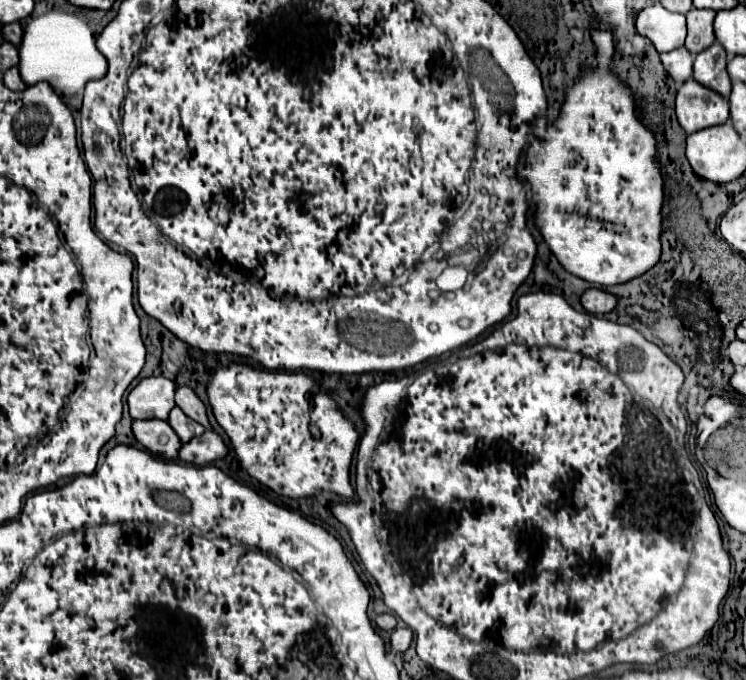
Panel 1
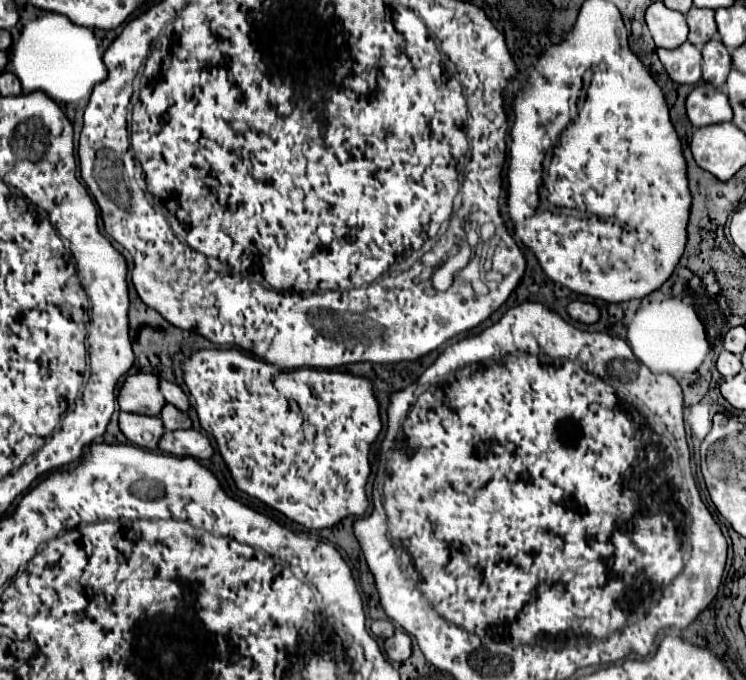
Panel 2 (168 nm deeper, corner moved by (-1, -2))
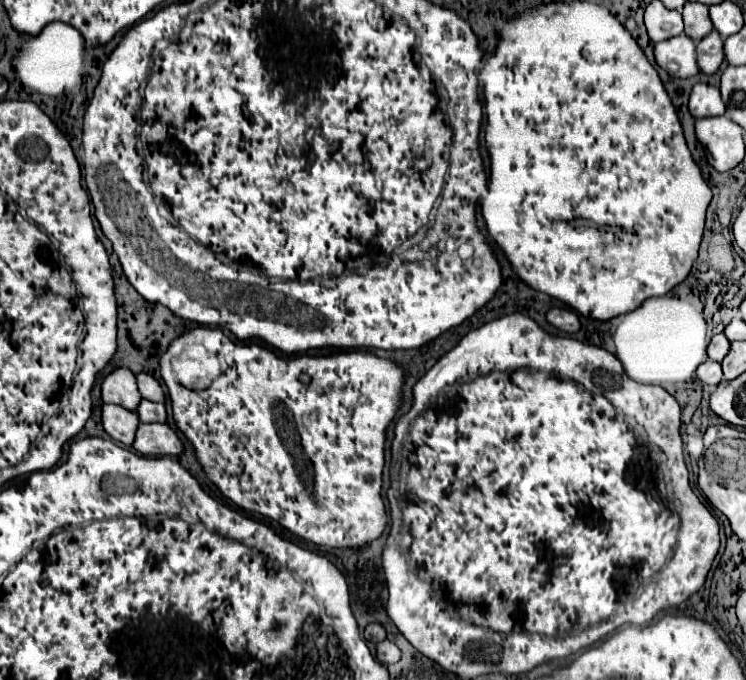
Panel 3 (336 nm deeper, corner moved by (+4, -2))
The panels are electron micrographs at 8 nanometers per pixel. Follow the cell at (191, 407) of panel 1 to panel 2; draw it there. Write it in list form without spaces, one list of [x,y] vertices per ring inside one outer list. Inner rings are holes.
[[[160,380],[160,394],[164,396],[164,400],[168,404],[174,404],[178,410],[188,410],[190,408],[190,402],[188,402],[188,396],[180,390],[180,386],[168,382],[168,380]]]

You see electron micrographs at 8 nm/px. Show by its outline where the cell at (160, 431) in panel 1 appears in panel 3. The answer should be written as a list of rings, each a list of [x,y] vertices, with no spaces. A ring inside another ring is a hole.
[[[103,404],[103,428],[105,432],[121,442],[123,446],[133,446],[135,442],[135,432],[141,424],[139,420],[139,414],[137,412],[131,412],[131,410],[125,410],[121,406],[115,406],[115,404]]]

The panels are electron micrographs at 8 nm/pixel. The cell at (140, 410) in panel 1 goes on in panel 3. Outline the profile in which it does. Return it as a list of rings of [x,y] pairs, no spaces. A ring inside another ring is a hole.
[[[129,368],[113,370],[103,382],[103,402],[117,404],[127,410],[137,410],[141,404],[141,392],[137,388],[137,378]]]

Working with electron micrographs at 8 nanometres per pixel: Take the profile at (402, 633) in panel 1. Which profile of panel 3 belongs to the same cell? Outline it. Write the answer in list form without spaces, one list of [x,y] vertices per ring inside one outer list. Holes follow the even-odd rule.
[[[383,640],[377,644],[377,660],[381,664],[395,664],[401,660],[401,650],[395,642],[389,642],[389,640]]]

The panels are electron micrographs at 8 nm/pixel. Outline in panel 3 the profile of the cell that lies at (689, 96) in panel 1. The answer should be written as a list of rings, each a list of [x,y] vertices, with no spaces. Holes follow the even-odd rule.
[[[703,82],[695,84],[691,98],[689,98],[689,112],[695,120],[725,114],[725,104],[721,100],[719,90],[715,86],[709,86]]]

